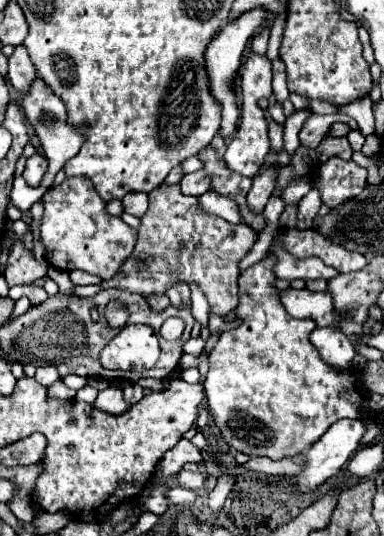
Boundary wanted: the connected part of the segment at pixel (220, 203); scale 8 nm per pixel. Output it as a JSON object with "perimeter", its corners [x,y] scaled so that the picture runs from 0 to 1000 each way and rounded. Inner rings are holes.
{"perimeter":[[[549,354],[544,362],[518,366],[518,377],[523,377],[523,388],[529,388],[534,396],[544,396],[544,399],[576,403],[576,407],[586,407],[586,410],[602,414],[602,418],[638,418],[638,414],[628,410],[617,377],[602,373],[602,369],[586,369],[586,366],[576,366],[576,362],[565,362],[565,358]]]}

